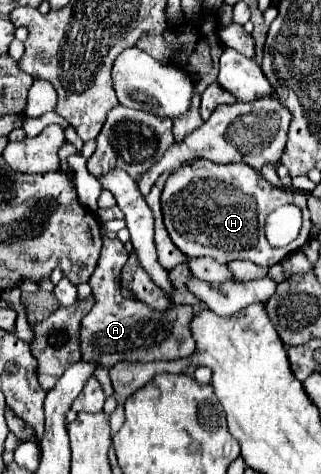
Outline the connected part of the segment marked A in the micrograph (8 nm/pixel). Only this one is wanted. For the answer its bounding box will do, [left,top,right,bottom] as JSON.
[81,230,195,366]

